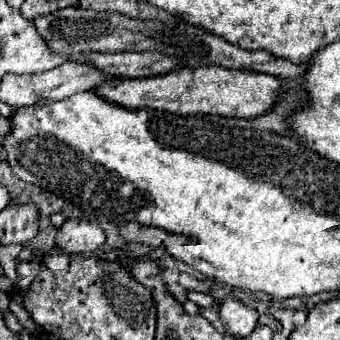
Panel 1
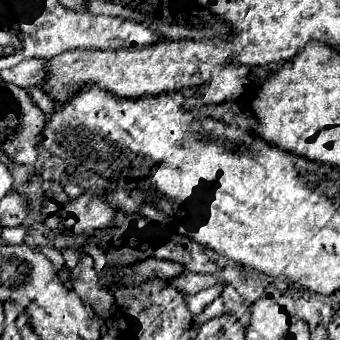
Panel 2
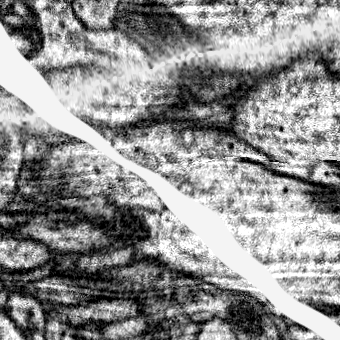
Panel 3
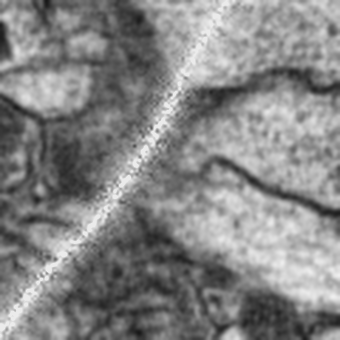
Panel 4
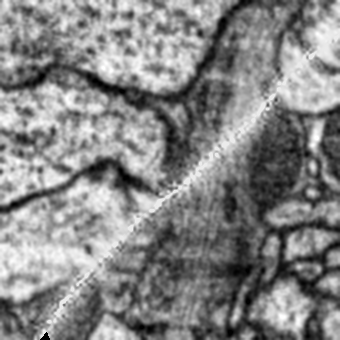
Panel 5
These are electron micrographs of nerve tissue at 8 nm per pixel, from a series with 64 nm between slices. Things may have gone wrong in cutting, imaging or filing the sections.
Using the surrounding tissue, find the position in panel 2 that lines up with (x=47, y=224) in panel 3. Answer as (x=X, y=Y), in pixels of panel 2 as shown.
(x=108, y=184)

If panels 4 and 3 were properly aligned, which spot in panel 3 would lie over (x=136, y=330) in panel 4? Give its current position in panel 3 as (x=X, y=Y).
(x=104, y=339)

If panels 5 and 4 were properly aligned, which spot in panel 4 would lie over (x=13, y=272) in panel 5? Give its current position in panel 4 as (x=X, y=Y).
(x=316, y=275)

